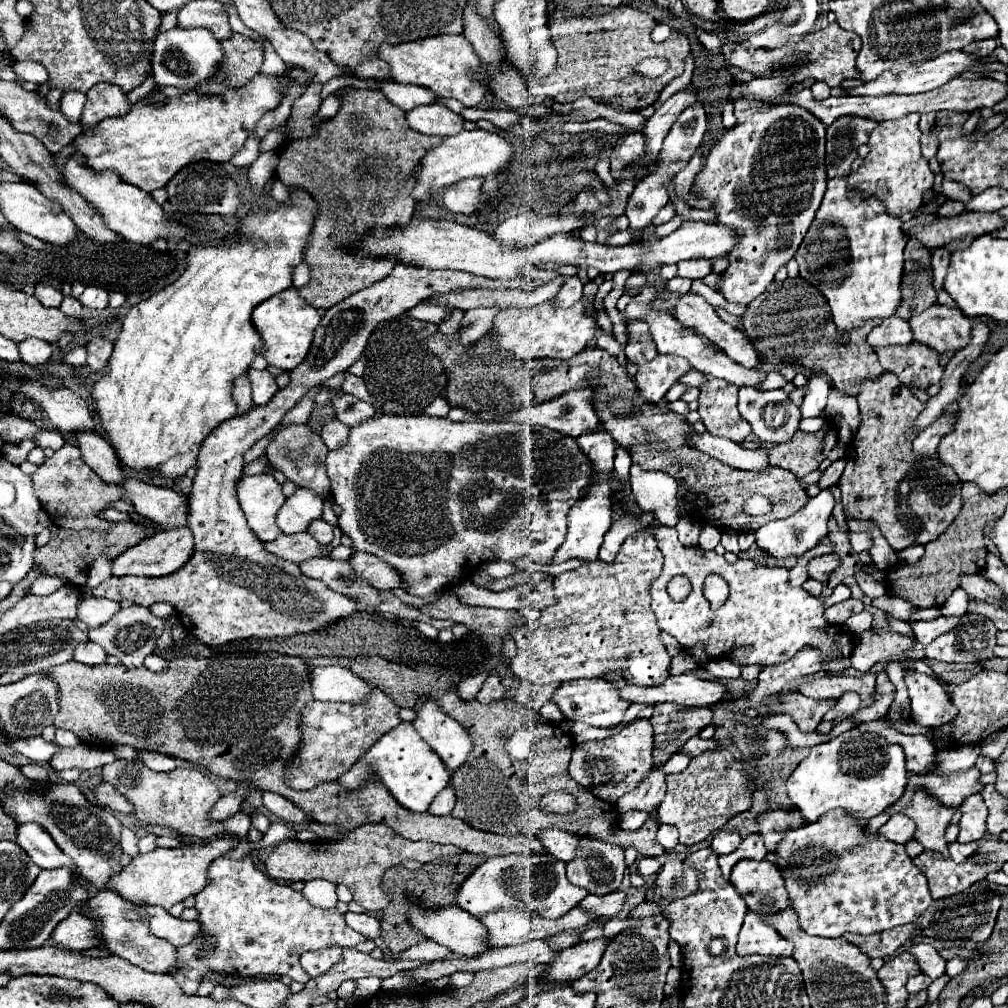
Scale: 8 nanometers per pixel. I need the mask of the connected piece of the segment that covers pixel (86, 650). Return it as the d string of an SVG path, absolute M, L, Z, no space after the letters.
M92 641L78 645L76 651L74 651L74 659L76 659L78 663L92 665L92 667L94 667L94 665L104 665L104 663L106 663L106 657L108 657L108 653L106 653L100 645L96 645L96 643L92 643Z

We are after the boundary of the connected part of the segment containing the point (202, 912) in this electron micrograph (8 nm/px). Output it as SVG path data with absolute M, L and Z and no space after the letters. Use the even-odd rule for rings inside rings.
M250 855L242 859L216 859L210 867L212 883L196 895L200 933L196 941L178 949L180 969L170 973L178 979L186 995L194 995L208 971L234 973L238 977L288 975L306 983L300 967L300 955L324 947L354 947L366 941L364 935L350 929L338 909L310 905L302 893L290 889L260 873Z

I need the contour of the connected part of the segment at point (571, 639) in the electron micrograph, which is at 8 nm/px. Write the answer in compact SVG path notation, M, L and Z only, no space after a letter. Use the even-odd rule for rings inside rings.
M636 531L628 537L614 561L614 565L594 561L580 565L574 571L554 577L554 593L558 603L546 607L542 617L516 631L514 641L518 645L518 655L510 661L510 669L520 679L528 679L536 685L550 685L556 681L574 681L580 677L594 679L604 677L604 673L618 671L632 685L656 687L670 677L670 655L660 641L660 627L650 609L650 585L662 573L662 553L656 547L652 533Z

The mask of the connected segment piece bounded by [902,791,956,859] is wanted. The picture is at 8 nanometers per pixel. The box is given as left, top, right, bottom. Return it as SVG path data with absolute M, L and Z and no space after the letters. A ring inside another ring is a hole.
M916 791L910 807L906 807L902 813L916 823L916 841L920 841L924 849L936 851L944 859L950 859L944 833L954 811L956 809L942 807L934 797L926 795L924 791Z

